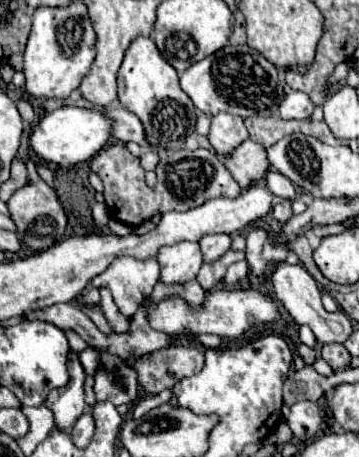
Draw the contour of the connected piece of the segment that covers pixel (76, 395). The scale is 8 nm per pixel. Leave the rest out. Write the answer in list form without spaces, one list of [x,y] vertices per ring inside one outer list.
[[[71,351],[69,355],[69,383],[65,387],[53,389],[47,395],[47,407],[55,413],[55,425],[67,431],[73,423],[85,413],[87,403],[83,399],[83,367],[79,363],[79,355]]]

